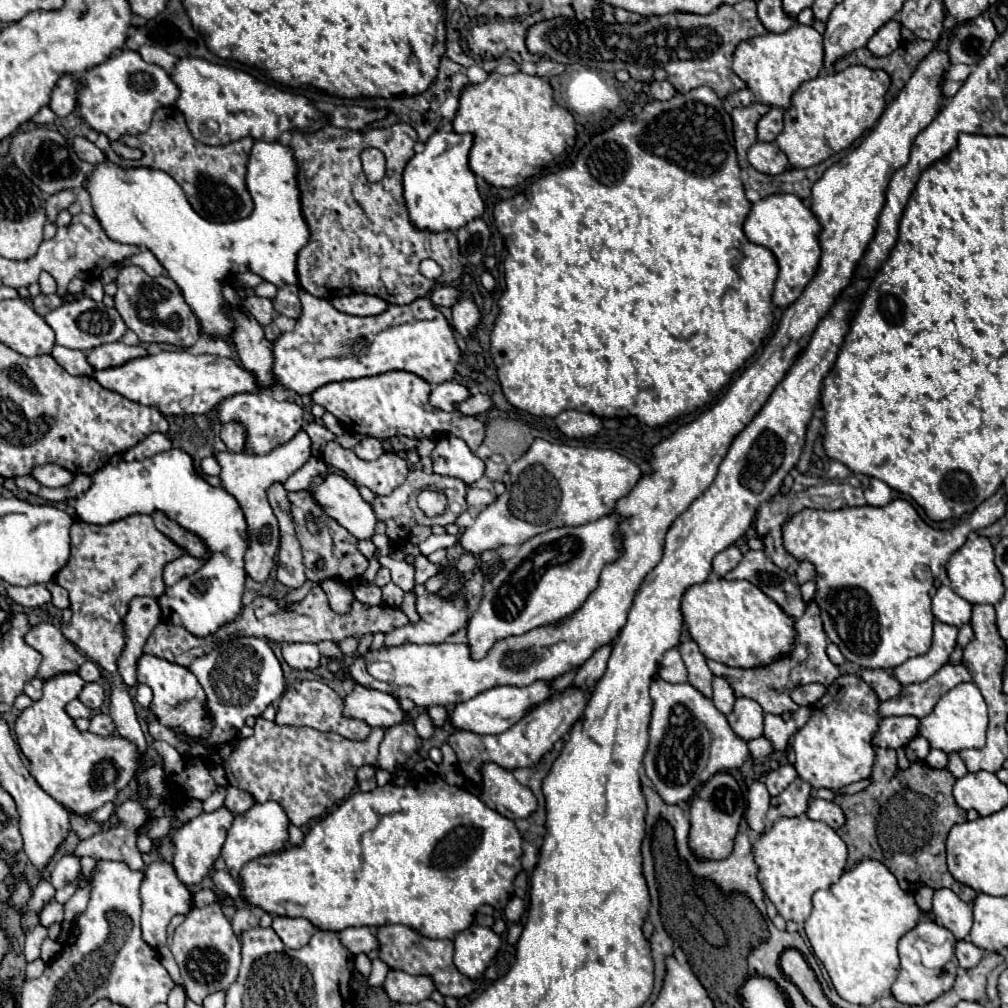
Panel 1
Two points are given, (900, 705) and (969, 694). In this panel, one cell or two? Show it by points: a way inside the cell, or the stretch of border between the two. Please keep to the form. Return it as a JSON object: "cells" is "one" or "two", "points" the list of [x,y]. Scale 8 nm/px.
{"cells":"two","points":[[920,720],[923,717],[927,717],[933,711],[934,706],[937,705],[939,699],[953,689],[953,687],[957,687],[961,683],[972,682]]}

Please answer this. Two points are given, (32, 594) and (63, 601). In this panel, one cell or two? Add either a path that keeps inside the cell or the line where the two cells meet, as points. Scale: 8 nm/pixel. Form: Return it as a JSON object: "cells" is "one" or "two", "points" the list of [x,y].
{"cells":"two","points":[[46,584],[46,588],[49,590],[49,593],[51,593],[52,597],[50,605]]}

